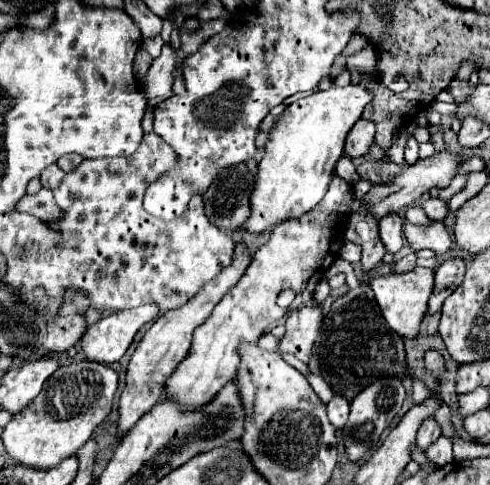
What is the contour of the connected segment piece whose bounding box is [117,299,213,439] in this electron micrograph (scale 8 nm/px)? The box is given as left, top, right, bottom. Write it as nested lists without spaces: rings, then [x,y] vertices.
[[[189,299],[189,303],[181,305],[179,309],[171,309],[165,315],[161,315],[149,331],[143,335],[141,343],[137,345],[129,365],[127,365],[127,377],[125,377],[125,389],[119,399],[119,419],[117,419],[117,439],[123,439],[123,435],[147,413],[153,409],[157,401],[165,397],[165,379],[175,371],[175,367],[181,363],[181,359],[187,357],[193,331],[205,323],[211,315],[213,307],[201,307],[197,299]]]

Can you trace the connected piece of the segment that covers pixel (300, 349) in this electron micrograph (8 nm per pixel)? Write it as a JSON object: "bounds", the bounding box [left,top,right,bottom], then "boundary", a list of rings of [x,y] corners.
{"bounds":[279,307,321,363],"boundary":[[[301,307],[293,311],[285,323],[287,333],[279,341],[279,355],[291,353],[303,363],[307,363],[311,359],[313,343],[319,335],[321,319],[321,309],[317,307]]]}

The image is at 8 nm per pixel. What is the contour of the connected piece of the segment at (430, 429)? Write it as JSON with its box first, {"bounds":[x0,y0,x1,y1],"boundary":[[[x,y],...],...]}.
{"bounds":[417,415,441,451],"boundary":[[[431,415],[431,419],[425,419],[417,431],[417,445],[425,451],[439,435],[441,435],[441,427],[435,421],[435,417]]]}

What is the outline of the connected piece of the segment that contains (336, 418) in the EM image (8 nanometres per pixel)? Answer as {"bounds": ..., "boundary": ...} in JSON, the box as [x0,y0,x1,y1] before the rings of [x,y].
{"bounds":[327,395,349,429],"boundary":[[[335,395],[329,403],[327,403],[327,415],[329,415],[329,421],[341,429],[349,417],[349,401],[341,395]]]}

